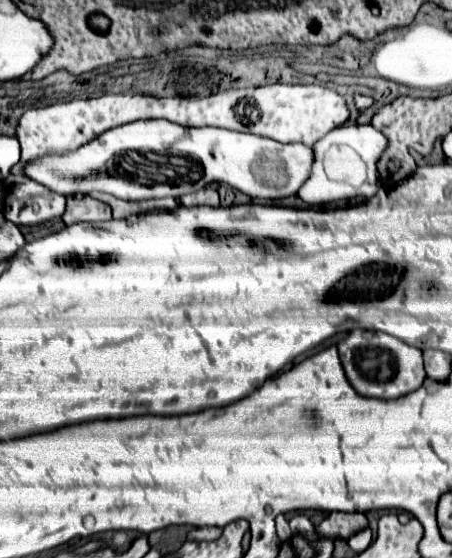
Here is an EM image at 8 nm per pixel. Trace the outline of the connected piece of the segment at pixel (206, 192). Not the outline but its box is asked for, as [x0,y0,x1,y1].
[180,187,220,207]

